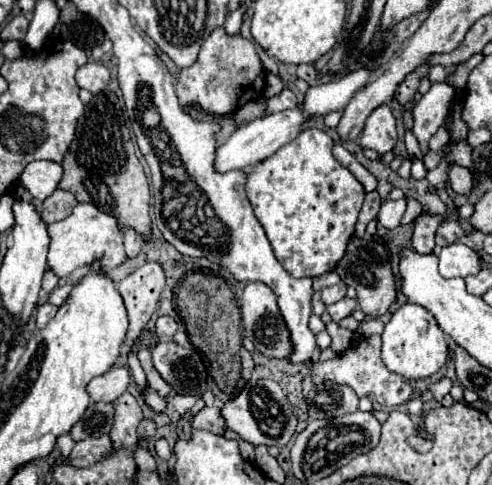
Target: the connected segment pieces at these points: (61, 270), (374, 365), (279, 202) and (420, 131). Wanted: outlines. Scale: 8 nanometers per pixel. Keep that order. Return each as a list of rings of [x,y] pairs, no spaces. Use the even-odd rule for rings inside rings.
[[[78,203],[66,219],[48,227],[48,235],[52,239],[48,251],[48,267],[58,277],[68,277],[78,267],[90,267],[94,261],[100,261],[104,269],[112,269],[126,259],[118,219],[100,211],[92,203]]]
[[[372,335],[368,339],[356,339],[348,351],[334,357],[332,361],[318,361],[316,365],[312,365],[314,383],[334,381],[340,385],[348,385],[356,391],[358,397],[364,397],[364,395],[376,397],[376,401],[382,407],[396,407],[406,403],[412,395],[412,387],[404,377],[386,369],[386,365],[380,359],[380,347],[382,347],[382,341],[378,335]]]
[[[304,129],[268,159],[254,165],[244,191],[266,231],[276,259],[292,277],[318,277],[336,267],[354,235],[364,189],[332,155],[334,141],[320,129]]]
[[[446,79],[432,83],[430,91],[422,95],[422,99],[414,105],[414,135],[420,143],[422,153],[428,153],[428,139],[446,125],[450,115],[450,105],[456,97],[456,87]]]

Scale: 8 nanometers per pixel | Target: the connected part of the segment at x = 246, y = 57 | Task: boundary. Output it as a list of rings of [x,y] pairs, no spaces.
[[[216,27],[200,47],[198,59],[182,69],[176,77],[176,95],[182,107],[200,105],[202,111],[222,117],[240,109],[244,103],[258,99],[266,87],[266,69],[254,45],[242,35],[228,35],[224,27]]]

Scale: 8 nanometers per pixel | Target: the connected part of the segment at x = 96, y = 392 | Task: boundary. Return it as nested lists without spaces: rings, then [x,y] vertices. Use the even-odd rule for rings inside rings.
[[[112,367],[108,373],[96,377],[88,385],[92,401],[116,401],[130,383],[130,371],[124,367]]]

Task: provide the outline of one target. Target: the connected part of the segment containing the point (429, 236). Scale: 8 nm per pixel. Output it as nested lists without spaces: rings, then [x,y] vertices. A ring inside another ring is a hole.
[[[420,213],[414,219],[414,231],[412,231],[412,243],[410,247],[420,253],[420,255],[428,255],[434,251],[434,235],[436,229],[440,225],[440,215],[430,215],[430,213]]]

